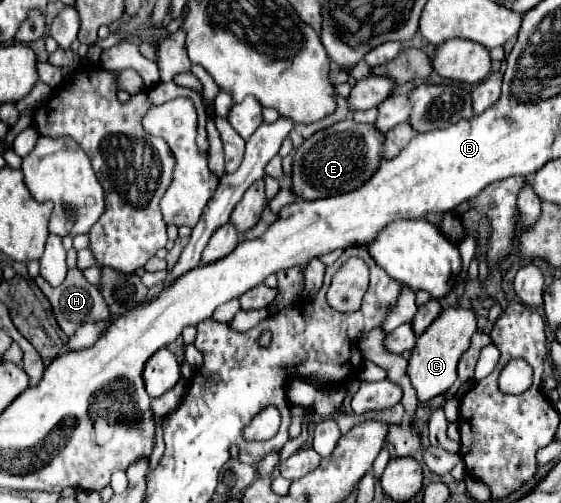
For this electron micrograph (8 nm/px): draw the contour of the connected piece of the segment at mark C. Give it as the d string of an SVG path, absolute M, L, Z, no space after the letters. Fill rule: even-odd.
M449 306L449 308L443 308L443 312L431 322L427 332L423 332L417 338L407 372L409 372L411 384L417 390L419 402L427 402L433 396L443 394L451 388L451 384L457 380L457 362L463 356L463 352L469 348L471 336L475 332L477 332L477 314L471 308Z

